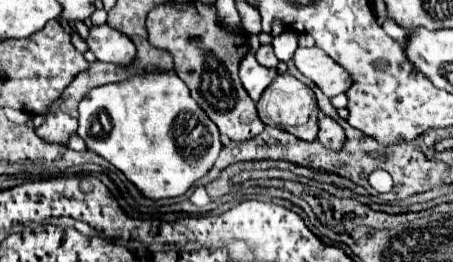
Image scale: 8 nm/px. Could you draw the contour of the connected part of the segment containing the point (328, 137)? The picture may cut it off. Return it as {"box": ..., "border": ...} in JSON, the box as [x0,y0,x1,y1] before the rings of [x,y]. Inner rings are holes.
{"box":[317,115,345,149],"border":[[[323,115],[319,119],[319,135],[317,135],[317,139],[321,139],[321,143],[325,147],[329,147],[329,149],[341,149],[343,141],[345,141],[345,131],[333,117]]]}

